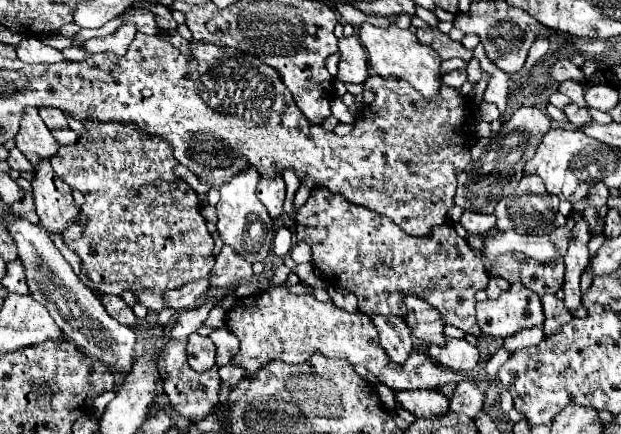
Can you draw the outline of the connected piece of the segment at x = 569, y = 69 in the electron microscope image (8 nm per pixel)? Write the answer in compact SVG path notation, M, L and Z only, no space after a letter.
M559 60L559 62L555 62L551 68L549 68L549 76L555 80L555 82L563 82L563 80L579 80L579 82L583 82L585 78L583 78L583 74L581 74L581 70L579 70L579 66L575 66L575 64L571 64L569 60Z

